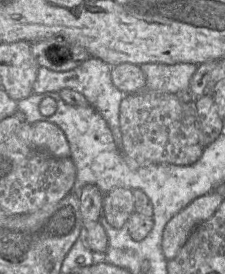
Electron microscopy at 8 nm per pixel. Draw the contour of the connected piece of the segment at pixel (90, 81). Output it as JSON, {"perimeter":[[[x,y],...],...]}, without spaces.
{"perimeter":[[[90,57],[88,60],[85,60],[78,67],[66,72],[57,72],[40,67],[38,69],[37,78],[33,84],[32,91],[35,94],[45,92],[58,93],[60,90],[67,88],[82,94],[87,99],[89,105],[99,112],[107,122],[112,132],[116,146],[123,153],[119,113],[120,104],[125,94],[113,84],[111,79],[111,70],[112,66],[100,59],[92,57]]]}

